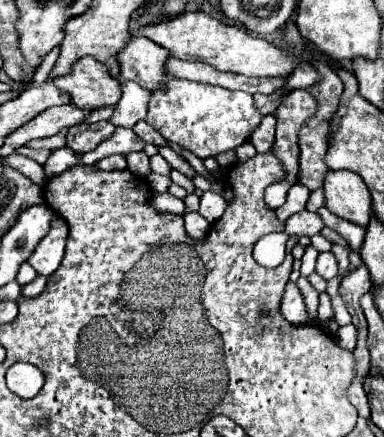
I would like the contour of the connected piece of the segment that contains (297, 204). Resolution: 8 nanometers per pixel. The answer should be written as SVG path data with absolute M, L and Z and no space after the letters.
M297 182L288 191L286 202L280 209L276 209L276 215L282 223L286 223L294 213L300 213L306 209L306 203L308 203L308 197L310 197L310 189L306 185Z

